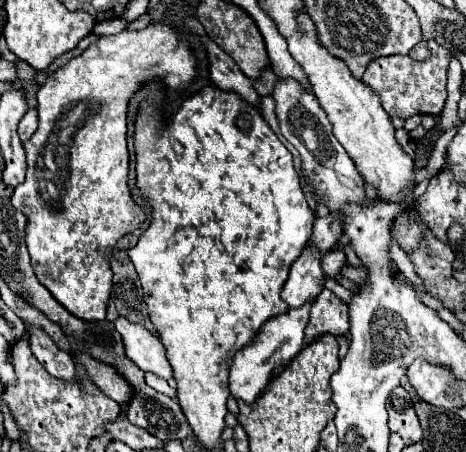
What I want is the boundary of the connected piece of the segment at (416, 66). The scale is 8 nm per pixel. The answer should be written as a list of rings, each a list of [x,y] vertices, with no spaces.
[[[432,42],[432,56],[424,62],[412,60],[410,56],[382,56],[368,64],[362,80],[368,82],[382,100],[384,110],[390,116],[398,116],[402,120],[414,114],[434,114],[438,116],[446,102],[446,74],[448,74],[450,52]]]

